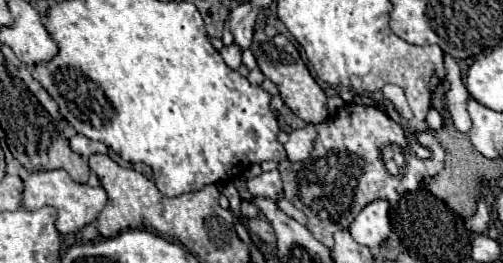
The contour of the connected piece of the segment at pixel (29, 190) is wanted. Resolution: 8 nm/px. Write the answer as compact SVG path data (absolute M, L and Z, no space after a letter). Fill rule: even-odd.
M47 170L47 172L31 172L25 180L23 190L23 208L25 210L39 210L43 206L57 208L57 230L61 234L71 234L81 230L83 226L97 220L101 210L107 204L107 192L103 186L91 188L89 184L79 184L71 180L71 176L65 170Z

